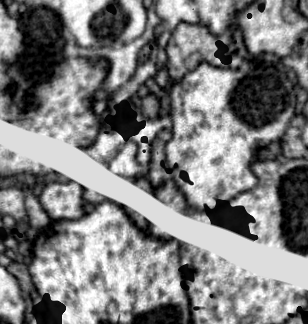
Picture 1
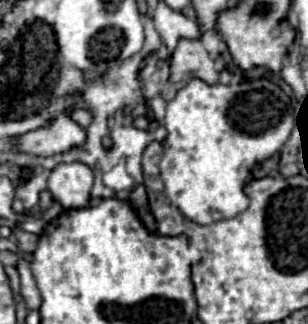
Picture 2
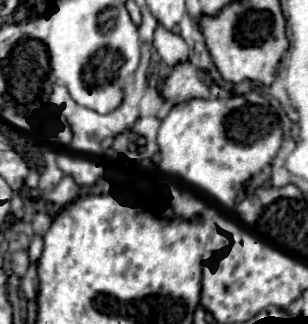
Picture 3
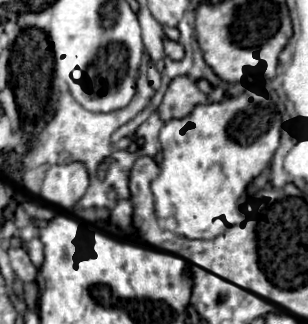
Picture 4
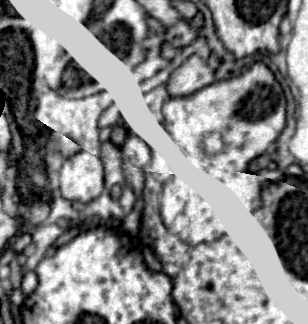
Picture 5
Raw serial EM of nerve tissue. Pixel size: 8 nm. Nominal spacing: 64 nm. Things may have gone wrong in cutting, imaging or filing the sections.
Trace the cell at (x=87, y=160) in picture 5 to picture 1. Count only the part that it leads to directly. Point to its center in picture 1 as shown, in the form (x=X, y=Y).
(x=63, y=202)

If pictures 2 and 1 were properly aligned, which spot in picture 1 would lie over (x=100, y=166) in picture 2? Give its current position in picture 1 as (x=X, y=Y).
(x=105, y=156)

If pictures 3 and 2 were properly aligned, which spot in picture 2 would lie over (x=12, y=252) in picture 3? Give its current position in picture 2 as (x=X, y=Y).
(x=5, y=267)

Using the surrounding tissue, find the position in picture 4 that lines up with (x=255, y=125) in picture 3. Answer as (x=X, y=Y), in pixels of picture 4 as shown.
(x=256, y=123)

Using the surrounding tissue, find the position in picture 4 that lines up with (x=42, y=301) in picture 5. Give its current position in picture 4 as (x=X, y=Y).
(x=50, y=273)

